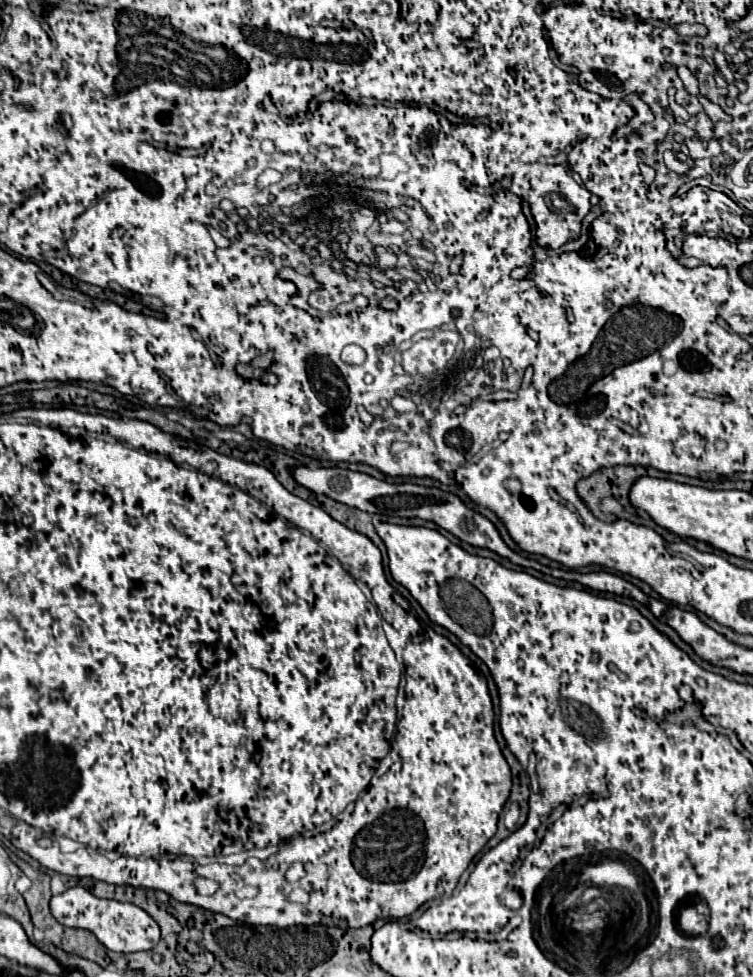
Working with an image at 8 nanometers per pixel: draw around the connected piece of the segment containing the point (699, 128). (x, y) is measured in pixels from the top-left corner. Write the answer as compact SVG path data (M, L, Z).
M692 117L692 123L687 125L688 128L695 130L698 134L698 138L701 138L703 141L707 141L710 139L718 139L716 133L712 131L712 120L708 117L708 125L694 125L694 121L696 121L696 117Z

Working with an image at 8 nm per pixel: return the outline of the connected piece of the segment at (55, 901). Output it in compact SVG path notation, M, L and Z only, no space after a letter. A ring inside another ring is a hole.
M72 887L62 895L52 897L50 911L64 927L88 929L96 935L96 939L106 945L110 951L118 953L134 953L134 951L150 951L160 941L160 929L156 921L140 907L132 903L120 903L112 899L98 899L84 887Z

